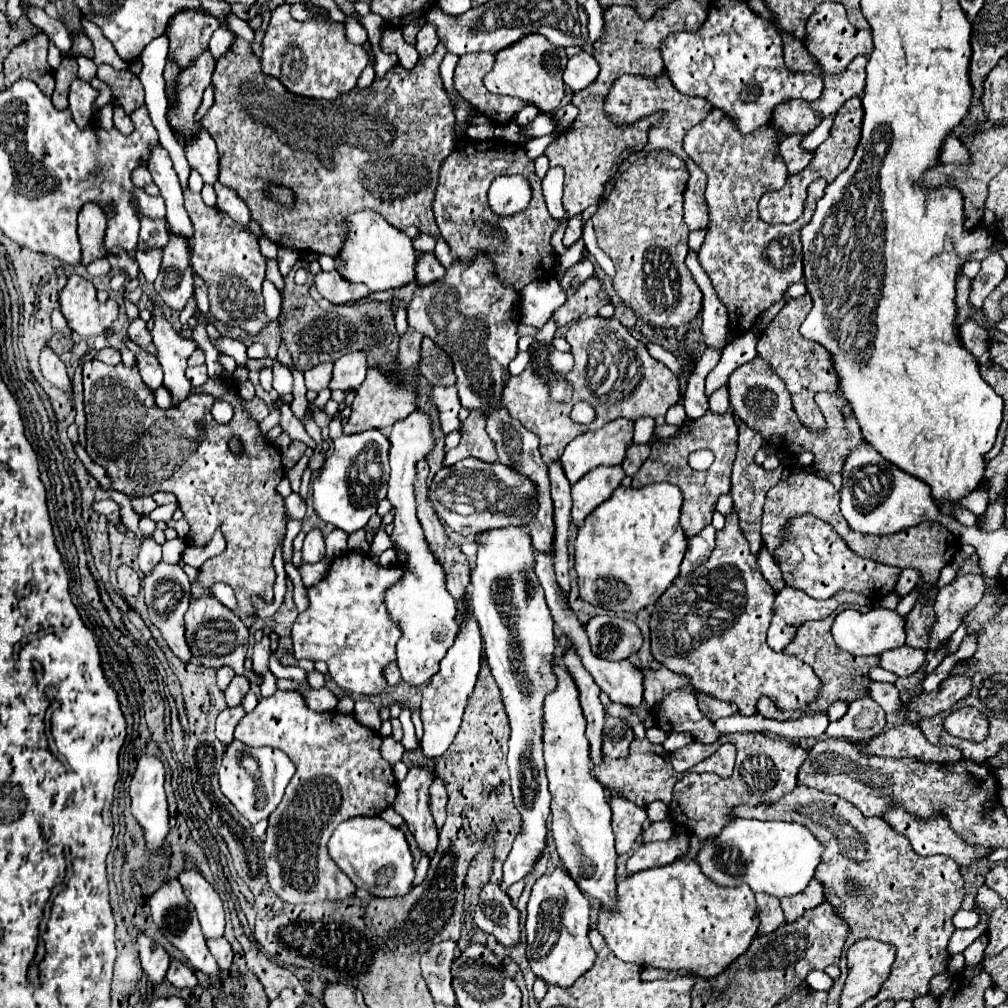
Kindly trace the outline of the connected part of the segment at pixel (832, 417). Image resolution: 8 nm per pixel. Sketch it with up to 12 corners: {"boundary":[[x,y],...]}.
{"boundary":[[756,356],[736,368],[734,414],[780,452],[814,452],[840,472],[864,444],[840,394],[822,394],[822,432],[804,428],[788,388]]}

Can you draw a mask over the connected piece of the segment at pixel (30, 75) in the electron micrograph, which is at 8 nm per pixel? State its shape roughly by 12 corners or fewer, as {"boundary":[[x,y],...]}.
{"boundary":[[36,34],[4,62],[6,88],[26,78],[52,96],[48,38]]}

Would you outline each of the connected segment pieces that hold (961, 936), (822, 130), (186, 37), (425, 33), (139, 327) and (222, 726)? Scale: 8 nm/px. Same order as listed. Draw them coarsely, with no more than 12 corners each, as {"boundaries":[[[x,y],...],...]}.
{"boundaries":[[[984,914],[972,930],[956,930],[947,946],[950,955],[963,953],[986,932]],[[832,116],[802,138],[804,152],[814,154],[828,138]],[[190,10],[164,32],[180,70],[208,50],[220,20]],[[426,22],[418,32],[416,50],[430,56],[438,46],[436,26]],[[136,320],[128,338],[157,357],[146,322]],[[226,708],[216,720],[216,736],[222,744],[234,740],[234,728],[244,708]]]}

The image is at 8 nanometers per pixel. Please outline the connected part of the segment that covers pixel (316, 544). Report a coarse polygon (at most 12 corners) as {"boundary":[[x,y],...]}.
{"boundary":[[320,530],[306,534],[302,564],[324,558],[324,534]]}

